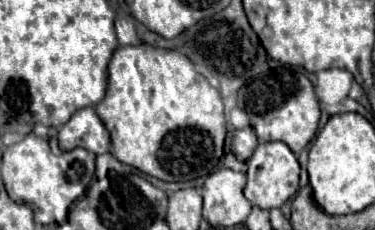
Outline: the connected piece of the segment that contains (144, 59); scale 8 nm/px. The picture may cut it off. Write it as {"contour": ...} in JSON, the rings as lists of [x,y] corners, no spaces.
{"contour":[[[150,44],[118,46],[108,66],[108,90],[104,100],[96,106],[96,112],[112,136],[110,152],[114,158],[158,180],[188,182],[208,176],[222,158],[226,138],[222,96],[218,88],[210,86],[208,80],[196,72],[194,64],[180,52],[156,48]]]}

